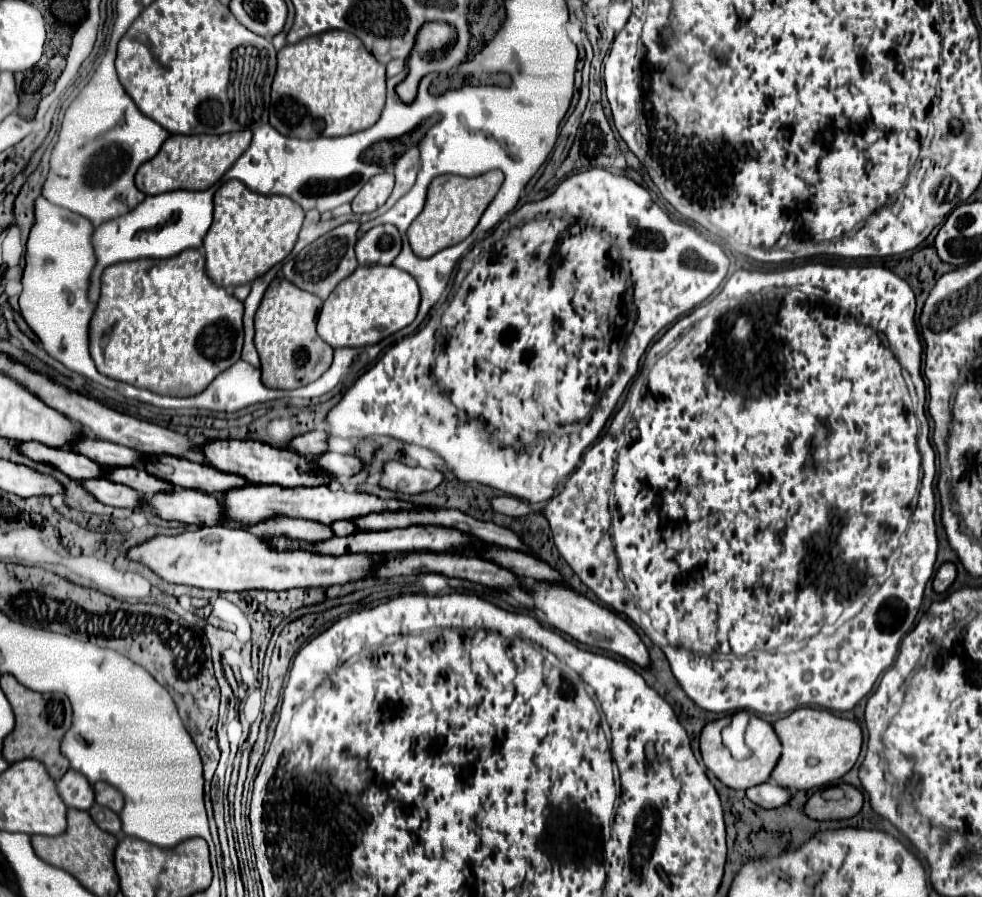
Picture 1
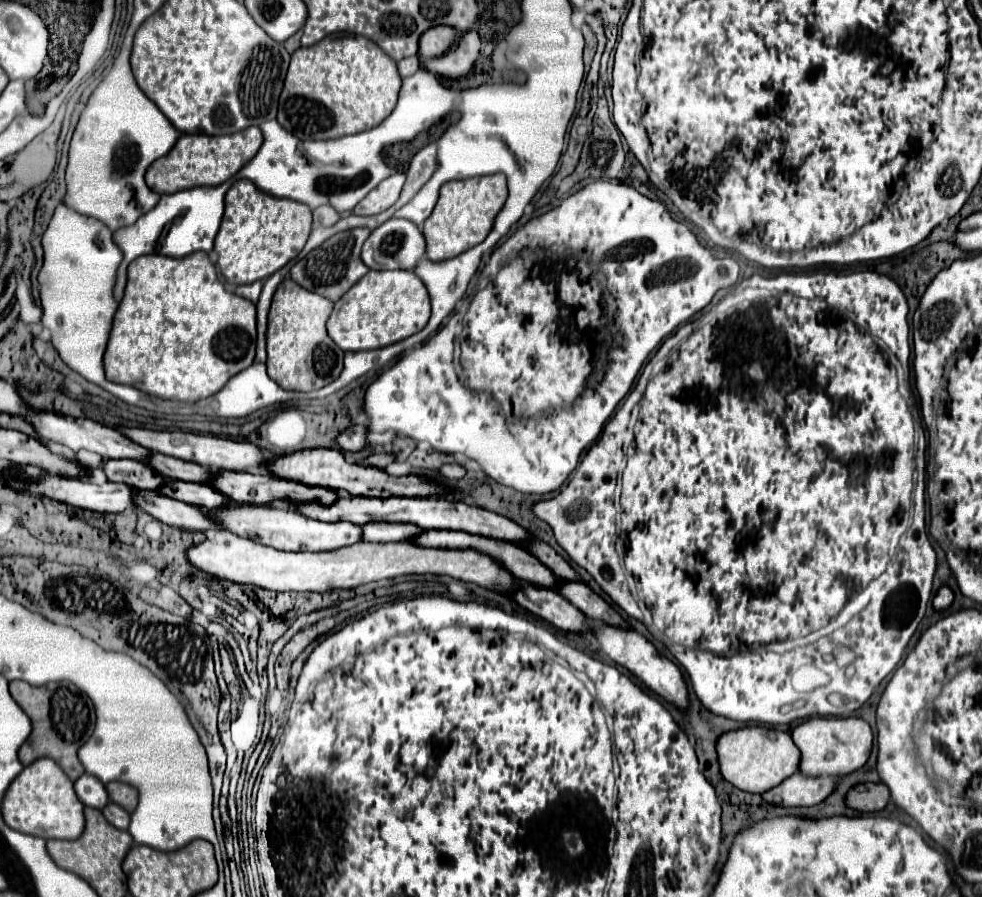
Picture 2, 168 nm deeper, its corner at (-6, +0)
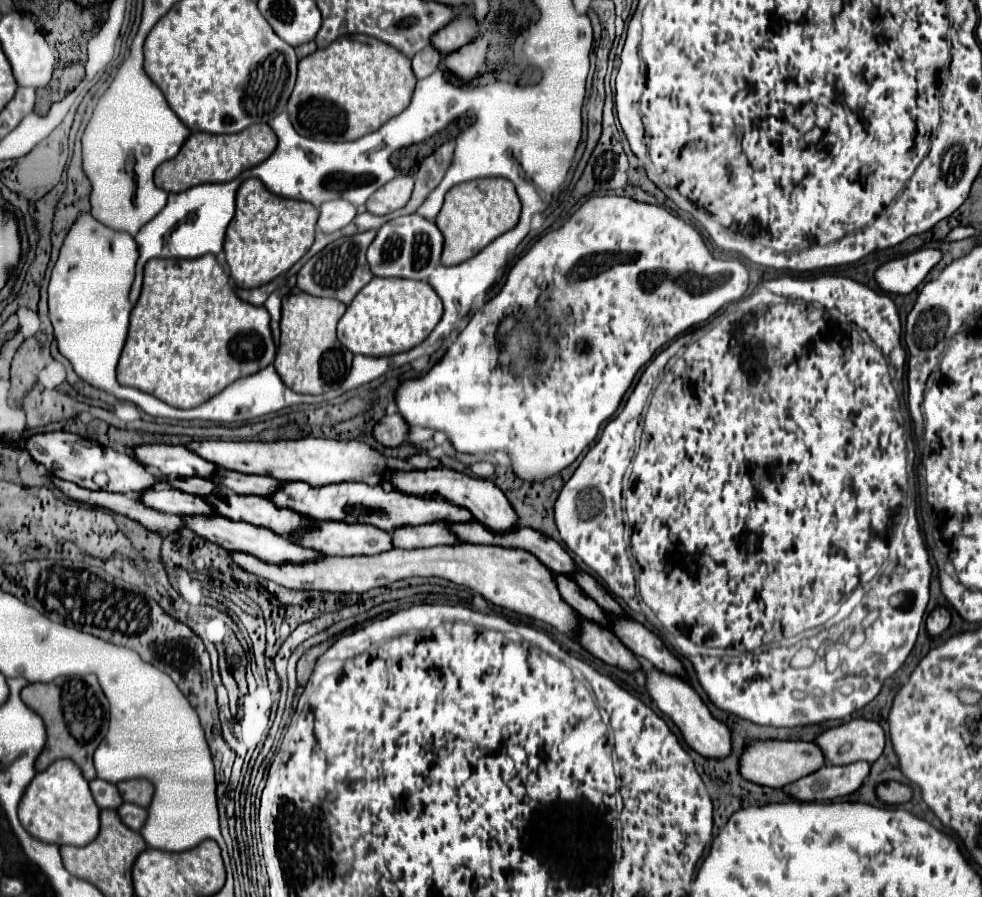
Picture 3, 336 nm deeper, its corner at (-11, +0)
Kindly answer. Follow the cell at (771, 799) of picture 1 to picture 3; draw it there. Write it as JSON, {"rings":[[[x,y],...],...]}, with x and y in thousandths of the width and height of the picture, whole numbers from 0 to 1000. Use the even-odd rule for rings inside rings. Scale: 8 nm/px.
{"rings":[[[872,848],[868,853],[839,853],[831,862],[817,866],[798,877],[800,884],[815,893],[847,893],[876,880],[886,862],[886,851]]]}

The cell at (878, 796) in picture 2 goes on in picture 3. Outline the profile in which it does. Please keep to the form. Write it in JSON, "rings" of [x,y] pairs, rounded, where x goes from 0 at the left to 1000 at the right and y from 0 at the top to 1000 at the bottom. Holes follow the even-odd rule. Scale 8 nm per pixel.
{"rings":[[[904,871],[904,873],[894,875],[892,886],[894,886],[894,891],[898,891],[900,895],[916,897],[916,895],[923,895],[923,893],[929,891],[929,877],[919,875],[919,873],[914,873],[914,871]]]}

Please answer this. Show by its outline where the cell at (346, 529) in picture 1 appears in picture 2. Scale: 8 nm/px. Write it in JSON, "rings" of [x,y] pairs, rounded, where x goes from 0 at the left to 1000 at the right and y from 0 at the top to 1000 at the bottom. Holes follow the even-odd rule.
{"rings":[[[372,583],[368,585],[368,603],[384,603],[396,605],[406,601],[416,601],[425,596],[429,590],[419,583]]]}

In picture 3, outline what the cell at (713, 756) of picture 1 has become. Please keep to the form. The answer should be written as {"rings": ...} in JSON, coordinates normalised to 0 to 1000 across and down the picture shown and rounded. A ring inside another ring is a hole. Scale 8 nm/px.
{"rings":[[[768,826],[762,831],[754,846],[754,860],[758,868],[778,877],[798,877],[815,866],[833,860],[841,851],[837,835],[831,828],[821,826]]]}

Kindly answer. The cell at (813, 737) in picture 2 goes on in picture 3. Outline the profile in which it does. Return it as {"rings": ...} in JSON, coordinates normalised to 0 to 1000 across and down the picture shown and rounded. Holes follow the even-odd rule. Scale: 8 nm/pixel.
{"rings":[[[868,802],[839,815],[831,828],[837,833],[841,848],[847,853],[866,853],[870,848],[890,851],[900,837],[902,819],[892,804]]]}

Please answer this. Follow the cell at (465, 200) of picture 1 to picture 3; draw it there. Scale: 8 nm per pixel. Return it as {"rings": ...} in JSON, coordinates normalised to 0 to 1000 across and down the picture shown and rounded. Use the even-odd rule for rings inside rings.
{"rings":[[[499,197],[499,200],[475,202],[460,208],[454,215],[452,229],[444,242],[444,251],[452,262],[450,295],[460,298],[483,287],[505,264],[525,253],[527,244],[530,244],[530,222],[525,217],[523,206],[517,200]]]}

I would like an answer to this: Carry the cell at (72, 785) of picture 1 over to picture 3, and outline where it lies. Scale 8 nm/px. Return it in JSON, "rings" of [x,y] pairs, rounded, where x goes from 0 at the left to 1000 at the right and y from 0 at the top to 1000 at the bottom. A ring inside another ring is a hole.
{"rings":[[[96,868],[96,871],[92,871],[92,880],[94,880],[98,895],[104,902],[120,902],[124,897],[124,889],[122,889],[118,875],[104,871],[104,868]]]}

